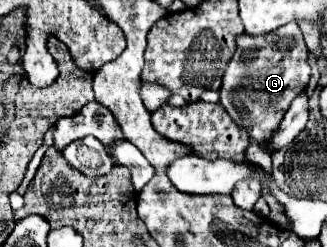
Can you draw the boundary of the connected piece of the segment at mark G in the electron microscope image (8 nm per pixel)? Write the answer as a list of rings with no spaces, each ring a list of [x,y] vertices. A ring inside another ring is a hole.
[[[296,23],[282,25],[264,35],[240,33],[236,37],[236,53],[228,61],[222,77],[220,103],[230,117],[250,133],[250,139],[266,145],[268,137],[278,129],[290,101],[306,89],[308,79],[308,49]]]

